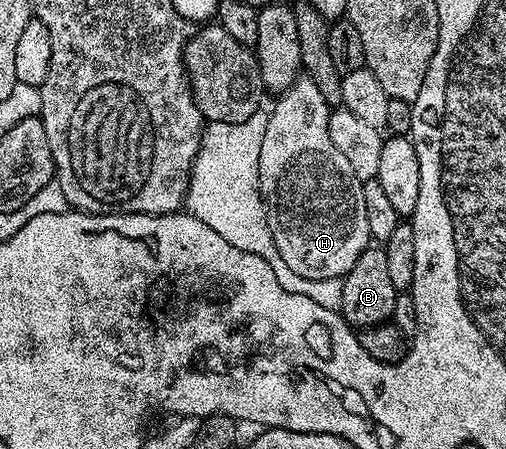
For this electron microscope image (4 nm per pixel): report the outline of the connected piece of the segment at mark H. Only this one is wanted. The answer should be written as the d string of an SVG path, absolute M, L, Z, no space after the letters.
M307 74L301 75L299 80L295 80L288 89L279 93L275 100L276 105L270 108L268 112L266 134L262 134L262 154L258 154L260 197L264 200L266 222L270 234L274 238L274 246L278 250L278 254L282 254L282 262L286 262L286 266L290 266L290 270L294 270L294 274L302 274L302 278L307 280L339 280L352 271L354 262L358 262L358 258L362 258L362 254L370 247L370 241L372 240L370 226L366 219L366 198L362 198L364 185L354 174L354 169L346 159L346 154L342 154L342 150L338 150L338 146L334 146L328 129L330 105L326 102L326 98L322 98L318 86L314 86L314 82Z

